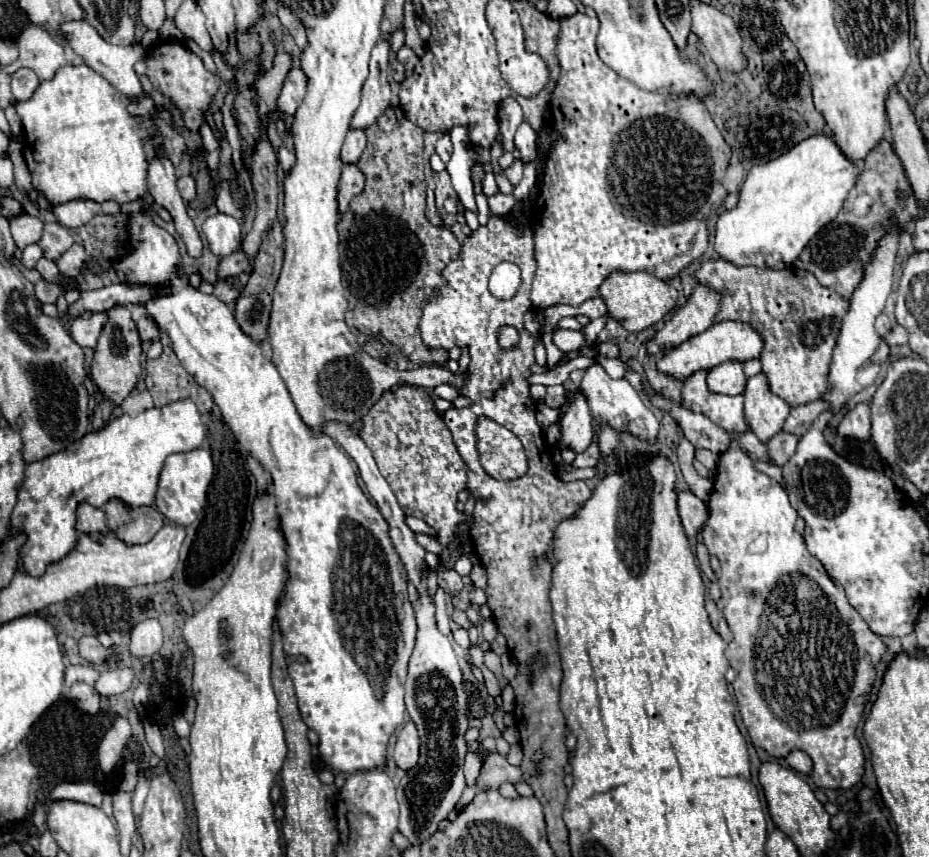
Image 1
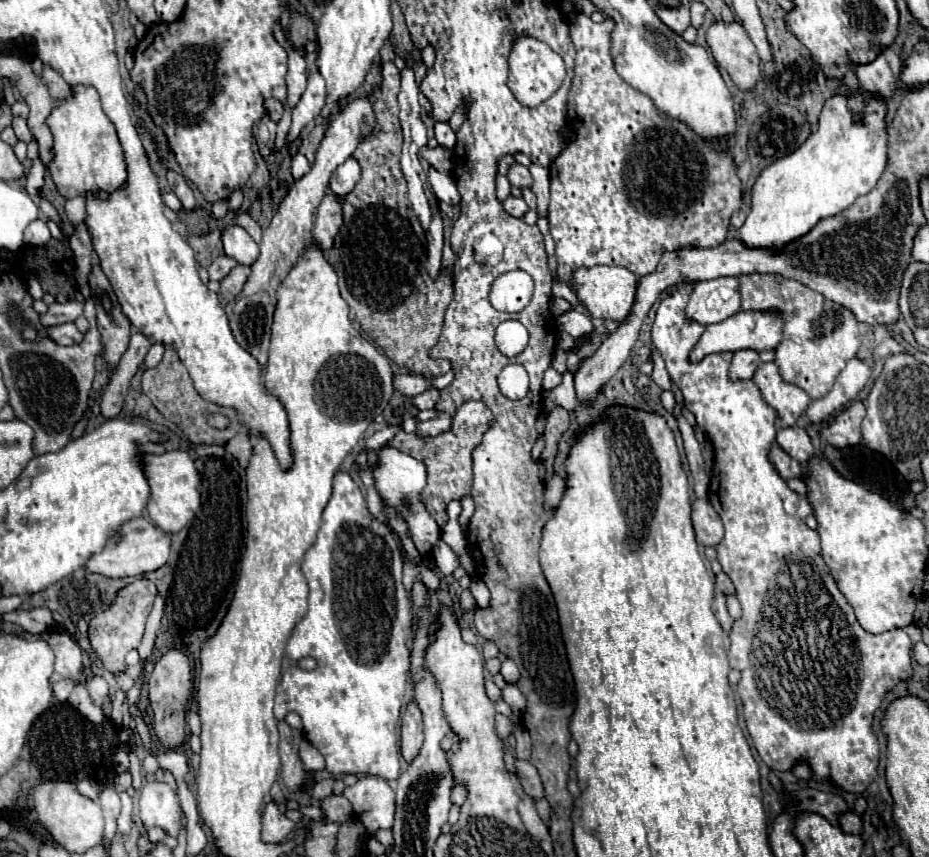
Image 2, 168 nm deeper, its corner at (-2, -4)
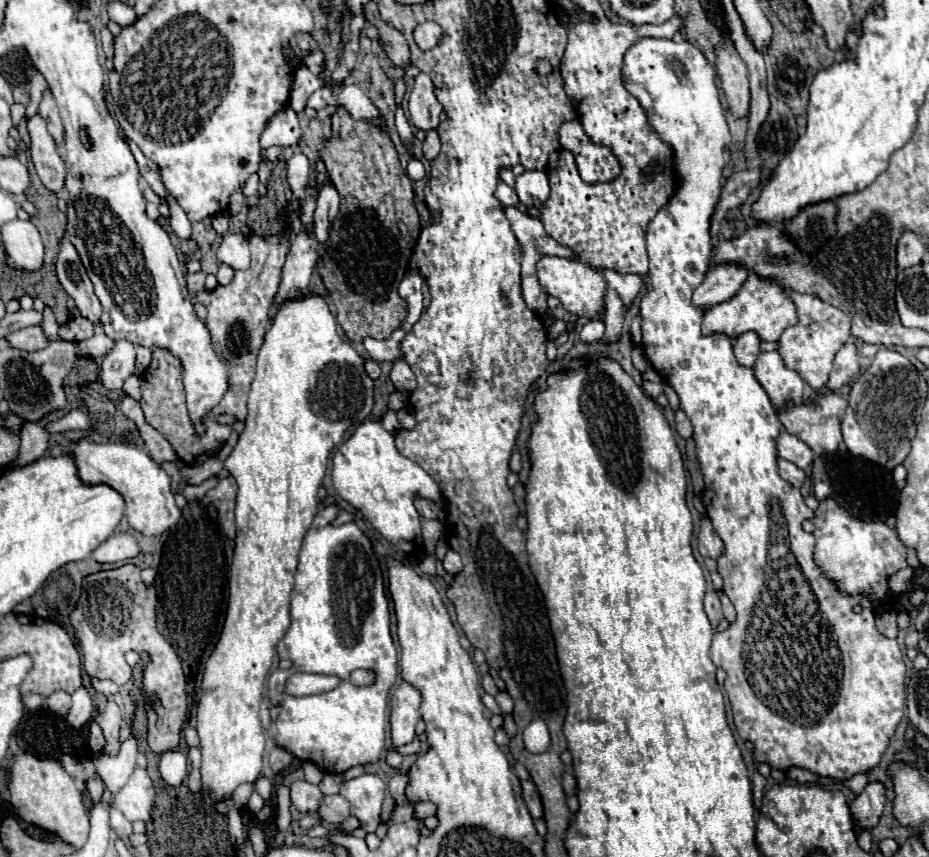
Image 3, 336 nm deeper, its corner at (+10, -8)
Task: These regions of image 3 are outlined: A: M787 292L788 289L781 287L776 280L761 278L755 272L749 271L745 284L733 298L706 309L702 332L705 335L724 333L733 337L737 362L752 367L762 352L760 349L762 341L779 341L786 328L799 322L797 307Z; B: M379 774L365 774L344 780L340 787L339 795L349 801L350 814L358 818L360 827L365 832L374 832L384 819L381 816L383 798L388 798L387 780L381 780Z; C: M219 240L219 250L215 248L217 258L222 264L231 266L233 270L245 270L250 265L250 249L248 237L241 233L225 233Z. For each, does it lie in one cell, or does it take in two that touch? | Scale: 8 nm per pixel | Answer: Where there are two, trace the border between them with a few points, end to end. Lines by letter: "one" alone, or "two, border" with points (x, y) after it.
A: two, border (734, 339), (741, 332), (752, 329), (761, 341)
B: one
C: one

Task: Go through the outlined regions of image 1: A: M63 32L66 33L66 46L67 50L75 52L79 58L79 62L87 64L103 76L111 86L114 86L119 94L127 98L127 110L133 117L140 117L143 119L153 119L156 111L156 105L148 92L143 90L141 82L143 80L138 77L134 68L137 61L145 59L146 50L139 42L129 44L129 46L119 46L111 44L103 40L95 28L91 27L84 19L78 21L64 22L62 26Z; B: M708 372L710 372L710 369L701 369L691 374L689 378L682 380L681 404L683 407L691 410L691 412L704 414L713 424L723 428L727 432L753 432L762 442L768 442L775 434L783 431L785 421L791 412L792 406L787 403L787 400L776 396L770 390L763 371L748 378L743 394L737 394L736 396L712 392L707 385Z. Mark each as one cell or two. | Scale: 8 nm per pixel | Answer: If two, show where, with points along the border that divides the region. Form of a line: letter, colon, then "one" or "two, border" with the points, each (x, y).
A: one
B: two, border (743, 394), (743, 412), (750, 430)

